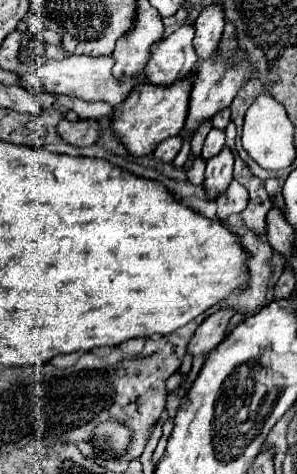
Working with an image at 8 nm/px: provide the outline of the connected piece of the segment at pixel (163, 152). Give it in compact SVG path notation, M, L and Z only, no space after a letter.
M180 136L168 138L168 140L158 144L158 148L154 150L154 158L160 160L160 162L172 162L176 158L176 154L180 152L180 146L182 146L182 138Z

